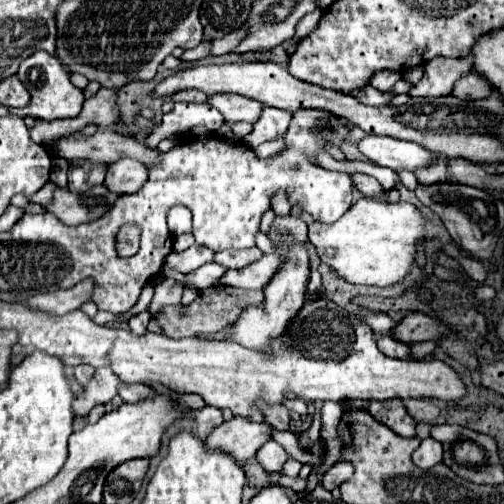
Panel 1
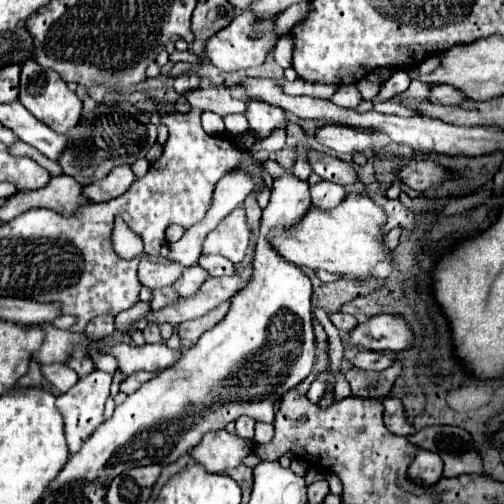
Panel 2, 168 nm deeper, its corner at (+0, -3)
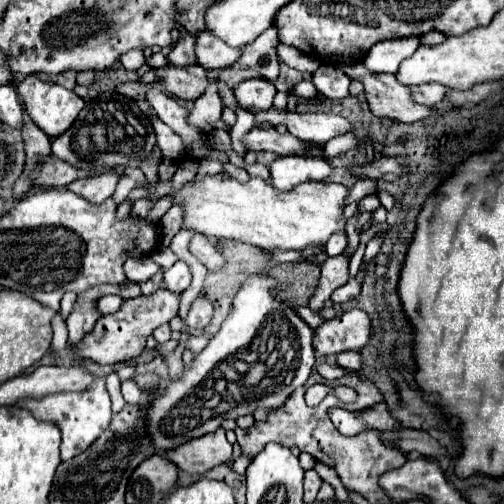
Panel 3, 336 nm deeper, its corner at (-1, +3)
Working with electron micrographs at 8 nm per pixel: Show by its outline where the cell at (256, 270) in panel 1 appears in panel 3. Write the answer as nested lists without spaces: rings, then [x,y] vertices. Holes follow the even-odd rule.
[[[155,290],[149,296],[137,296],[133,300],[123,300],[121,308],[115,314],[101,316],[95,322],[95,328],[89,332],[87,340],[83,344],[71,346],[77,358],[81,360],[93,360],[97,364],[123,364],[123,362],[135,362],[135,358],[145,350],[145,340],[153,334],[155,328],[161,324],[167,324],[173,316],[177,316],[181,294],[175,294],[171,290]]]

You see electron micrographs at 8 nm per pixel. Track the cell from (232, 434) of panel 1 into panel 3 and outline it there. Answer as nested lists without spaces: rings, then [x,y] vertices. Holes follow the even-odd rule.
[[[217,428],[211,434],[187,440],[187,444],[173,448],[173,452],[163,452],[163,458],[169,458],[183,472],[203,474],[219,464],[225,464],[231,458],[231,452],[233,448],[225,438],[225,430]]]

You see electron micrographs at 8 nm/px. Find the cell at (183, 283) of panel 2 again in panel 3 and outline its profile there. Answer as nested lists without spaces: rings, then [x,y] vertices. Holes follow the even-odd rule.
[[[179,260],[175,266],[171,266],[165,272],[165,282],[167,282],[167,286],[169,286],[171,292],[183,292],[183,290],[187,290],[187,286],[191,284],[189,266]]]

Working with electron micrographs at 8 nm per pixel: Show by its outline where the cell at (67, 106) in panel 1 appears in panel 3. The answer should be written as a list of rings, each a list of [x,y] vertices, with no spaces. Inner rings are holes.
[[[33,74],[23,78],[17,92],[25,100],[31,120],[49,138],[61,136],[83,110],[83,98],[79,98],[73,90],[51,82],[41,82]]]

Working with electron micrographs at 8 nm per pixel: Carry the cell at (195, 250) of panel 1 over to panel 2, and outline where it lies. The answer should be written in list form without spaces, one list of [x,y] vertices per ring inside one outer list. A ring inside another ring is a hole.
[[[142,256],[138,276],[140,276],[144,286],[154,290],[154,288],[174,284],[182,276],[184,268],[186,266],[182,266],[170,258],[154,258],[154,256],[146,258],[146,256]]]

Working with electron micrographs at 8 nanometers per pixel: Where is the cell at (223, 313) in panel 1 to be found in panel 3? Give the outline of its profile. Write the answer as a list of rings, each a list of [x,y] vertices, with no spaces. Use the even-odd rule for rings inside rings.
[[[199,296],[199,298],[191,304],[191,308],[189,308],[189,314],[187,314],[187,318],[185,318],[185,324],[187,324],[189,328],[199,328],[199,330],[203,330],[203,328],[209,324],[211,316],[213,316],[213,304],[211,304],[205,296]]]

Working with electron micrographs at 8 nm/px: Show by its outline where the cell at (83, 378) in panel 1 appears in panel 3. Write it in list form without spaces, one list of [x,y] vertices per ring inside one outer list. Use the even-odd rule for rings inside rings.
[[[129,280],[120,285],[103,284],[103,288],[91,288],[91,292],[87,292],[87,296],[83,296],[83,300],[79,300],[79,296],[77,296],[77,300],[73,304],[73,310],[71,310],[69,318],[67,318],[69,342],[77,344],[77,342],[81,342],[81,338],[87,332],[91,332],[93,324],[101,316],[99,310],[97,310],[97,302],[99,302],[101,296],[105,296],[105,294],[119,294],[123,288],[134,284],[136,283]]]

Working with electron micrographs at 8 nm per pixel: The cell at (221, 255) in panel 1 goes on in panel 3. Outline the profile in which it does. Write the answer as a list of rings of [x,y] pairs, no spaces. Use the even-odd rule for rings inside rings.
[[[195,234],[195,236],[191,238],[191,242],[189,242],[189,252],[191,252],[193,256],[197,256],[209,270],[219,270],[219,268],[223,268],[223,264],[225,264],[223,256],[215,250],[215,246],[211,244],[211,240],[209,240],[207,236],[203,236],[203,234]]]

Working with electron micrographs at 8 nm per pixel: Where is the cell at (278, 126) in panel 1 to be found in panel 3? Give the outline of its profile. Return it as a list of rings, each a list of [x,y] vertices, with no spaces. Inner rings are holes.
[[[251,78],[243,80],[241,84],[235,86],[235,98],[239,100],[241,106],[255,106],[255,108],[271,108],[273,106],[273,96],[275,96],[275,86],[269,80],[263,78]]]

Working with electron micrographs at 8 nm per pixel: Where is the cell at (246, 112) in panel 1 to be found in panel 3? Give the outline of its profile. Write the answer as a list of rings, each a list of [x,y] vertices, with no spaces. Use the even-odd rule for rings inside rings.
[[[171,62],[157,68],[157,80],[169,94],[181,100],[197,100],[209,84],[201,66],[175,66]]]

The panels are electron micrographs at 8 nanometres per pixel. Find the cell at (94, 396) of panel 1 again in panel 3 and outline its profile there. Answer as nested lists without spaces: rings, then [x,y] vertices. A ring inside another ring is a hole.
[[[101,376],[95,378],[95,384],[85,392],[59,392],[59,394],[43,396],[43,400],[23,400],[23,404],[15,404],[15,406],[33,412],[37,420],[47,420],[59,426],[61,462],[67,462],[85,448],[89,448],[111,422],[111,400],[105,390],[105,378]]]

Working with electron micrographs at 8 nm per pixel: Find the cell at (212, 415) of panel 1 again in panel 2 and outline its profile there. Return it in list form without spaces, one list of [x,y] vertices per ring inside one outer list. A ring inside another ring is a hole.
[[[290,172],[274,180],[270,204],[262,212],[252,280],[244,290],[240,290],[234,296],[226,318],[208,332],[204,332],[196,342],[196,346],[186,350],[176,366],[158,372],[156,378],[142,384],[140,390],[130,394],[124,400],[124,404],[116,406],[114,416],[102,422],[94,430],[94,434],[86,438],[86,442],[76,454],[70,454],[66,466],[50,482],[42,498],[46,498],[46,494],[52,494],[54,490],[60,490],[62,486],[68,486],[70,482],[98,482],[100,486],[106,486],[112,482],[112,478],[130,468],[176,462],[178,456],[196,446],[206,432],[222,430],[228,422],[236,420],[242,414],[260,422],[274,422],[274,400],[280,394],[294,388],[296,384],[300,384],[314,366],[314,330],[312,330],[310,278],[298,266],[278,256],[278,252],[270,244],[268,234],[272,234],[274,230],[290,230],[306,216],[310,206],[312,204],[310,204],[308,182],[298,180]]]

